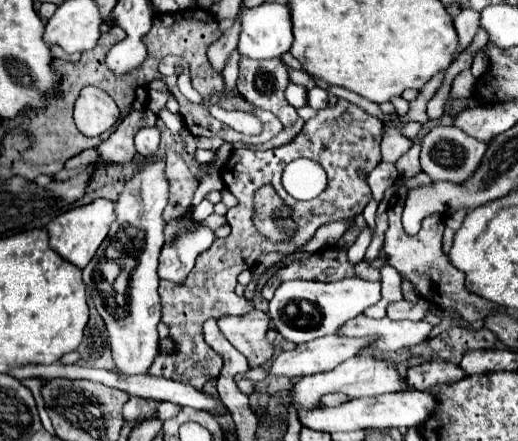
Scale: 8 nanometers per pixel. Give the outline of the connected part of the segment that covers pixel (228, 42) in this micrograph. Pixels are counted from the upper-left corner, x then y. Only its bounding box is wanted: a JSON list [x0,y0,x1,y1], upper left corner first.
[208,19,238,73]

